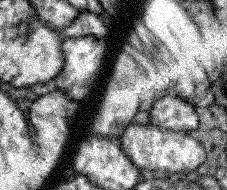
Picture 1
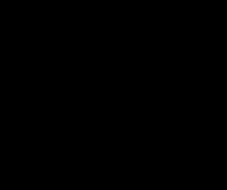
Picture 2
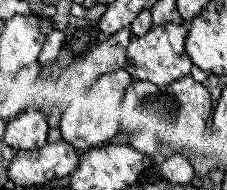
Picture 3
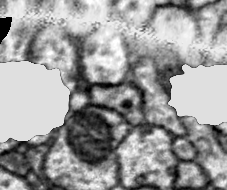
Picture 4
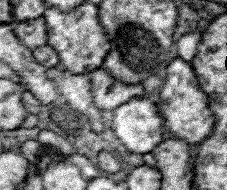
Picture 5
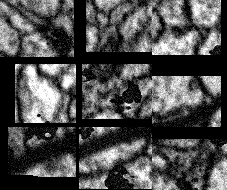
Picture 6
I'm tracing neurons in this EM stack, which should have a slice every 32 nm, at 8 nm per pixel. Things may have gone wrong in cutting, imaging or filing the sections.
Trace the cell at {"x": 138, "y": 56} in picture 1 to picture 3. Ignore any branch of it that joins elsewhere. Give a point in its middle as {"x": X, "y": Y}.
{"x": 109, "y": 57}

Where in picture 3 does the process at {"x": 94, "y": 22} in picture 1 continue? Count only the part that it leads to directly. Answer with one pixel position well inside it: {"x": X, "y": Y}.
{"x": 165, "y": 11}

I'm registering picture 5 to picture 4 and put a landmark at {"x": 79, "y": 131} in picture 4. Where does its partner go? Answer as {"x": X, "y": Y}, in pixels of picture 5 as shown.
{"x": 150, "y": 49}

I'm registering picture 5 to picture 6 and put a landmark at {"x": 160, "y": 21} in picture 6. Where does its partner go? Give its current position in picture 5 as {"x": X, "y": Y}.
{"x": 41, "y": 47}

